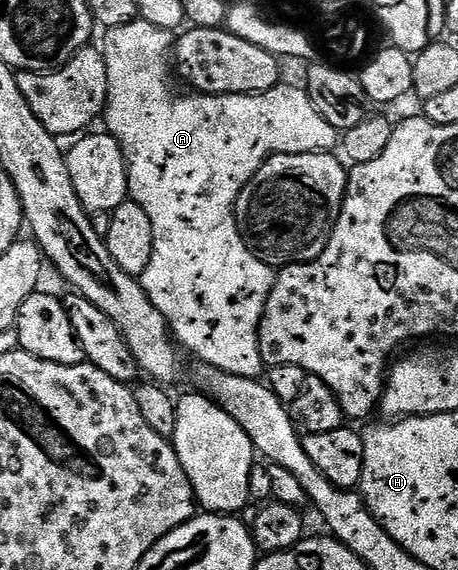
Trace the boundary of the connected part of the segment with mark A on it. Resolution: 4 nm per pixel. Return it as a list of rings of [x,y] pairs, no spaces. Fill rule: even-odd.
[[[140,20],[131,24],[123,24],[123,28],[104,31],[105,46],[103,53],[107,64],[107,80],[109,81],[109,97],[103,111],[104,129],[123,148],[123,156],[129,173],[129,198],[151,219],[151,232],[153,233],[153,251],[151,252],[151,264],[139,275],[141,287],[147,292],[151,304],[164,316],[172,337],[182,347],[185,346],[198,359],[198,363],[206,366],[214,366],[228,374],[243,376],[244,378],[260,379],[263,374],[263,363],[261,360],[261,349],[259,348],[259,328],[261,317],[267,304],[267,296],[271,296],[271,288],[275,277],[274,267],[267,265],[262,258],[250,250],[237,226],[237,198],[241,190],[259,172],[259,168],[273,154],[319,154],[322,152],[333,152],[339,146],[339,131],[311,104],[308,93],[297,86],[285,86],[278,84],[262,94],[199,94],[194,93],[193,98],[172,98],[161,85],[165,82],[169,70],[171,74],[171,51],[175,46],[175,38],[170,31],[163,28],[155,28],[155,24],[147,24]]]

